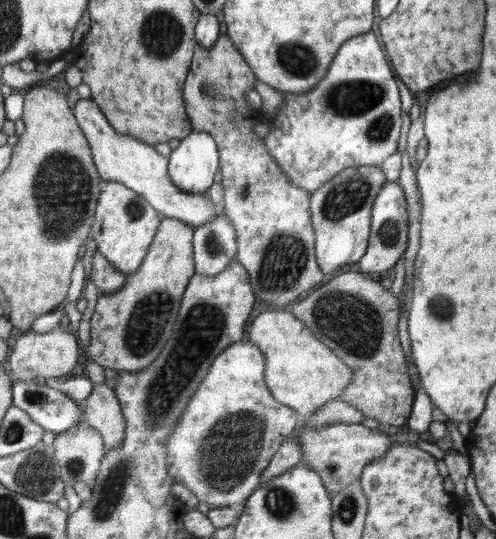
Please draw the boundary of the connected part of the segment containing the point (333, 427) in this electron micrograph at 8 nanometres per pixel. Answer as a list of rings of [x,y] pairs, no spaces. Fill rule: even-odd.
[[[330,423],[326,426],[318,427],[318,430],[308,430],[308,432],[300,434],[300,445],[302,445],[302,453],[304,453],[301,464],[318,474],[330,496],[338,495],[345,486],[360,479],[364,468],[370,462],[382,458],[388,452],[388,448],[394,444],[396,439],[392,437],[388,438],[380,429],[371,430],[362,424]]]

